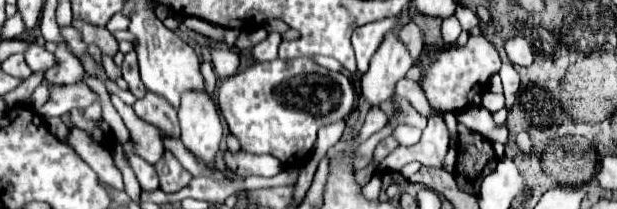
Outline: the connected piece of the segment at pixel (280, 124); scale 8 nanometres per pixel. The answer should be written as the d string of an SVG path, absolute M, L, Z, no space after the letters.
M275 59L271 63L253 63L247 69L227 77L219 87L219 109L229 125L229 131L239 139L241 147L251 153L269 153L277 157L285 167L295 167L311 153L317 131L323 125L347 119L355 107L355 89L351 81L337 71L329 71L311 59Z

